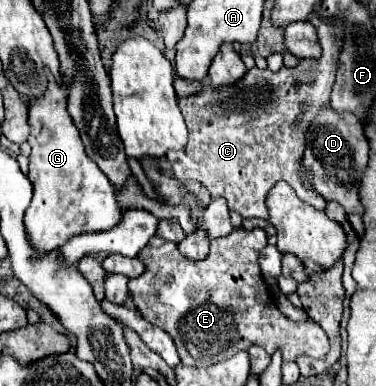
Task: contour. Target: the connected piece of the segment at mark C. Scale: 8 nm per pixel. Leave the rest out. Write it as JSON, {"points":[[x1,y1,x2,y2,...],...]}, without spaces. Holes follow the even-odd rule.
{"points":[[319,18,317,36,321,44,319,58,303,58,295,68,283,66,279,72,253,68,235,86,221,90,211,90,205,80,197,96,179,100,181,114,189,128,189,144,181,152,169,152,167,158,181,182,201,182,211,192,211,198,225,198,229,210,239,212,243,218,267,220,265,198,277,180,289,182,303,202,321,212,325,210,327,202,307,190,297,176,307,126,319,110,329,104,339,62,339,46,343,46,343,38,335,38,335,26,323,22,323,18],[303,104,307,104,307,110,301,114]]}

